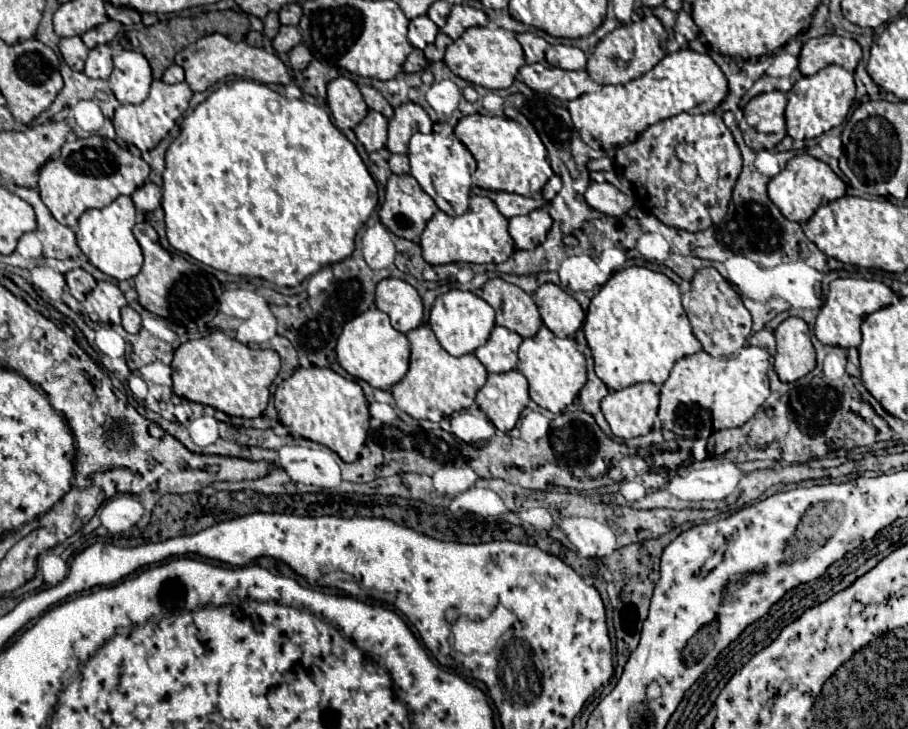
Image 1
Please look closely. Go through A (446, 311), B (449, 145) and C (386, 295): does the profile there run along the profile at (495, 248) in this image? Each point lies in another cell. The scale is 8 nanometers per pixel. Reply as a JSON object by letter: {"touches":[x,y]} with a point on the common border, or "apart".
{"A":"apart","B":{"touches":[456,215]},"C":"apart"}

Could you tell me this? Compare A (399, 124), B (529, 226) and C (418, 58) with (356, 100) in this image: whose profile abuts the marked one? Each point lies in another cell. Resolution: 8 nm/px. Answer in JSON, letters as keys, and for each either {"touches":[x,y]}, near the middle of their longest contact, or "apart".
{"A":"apart","B":"apart","C":"apart"}

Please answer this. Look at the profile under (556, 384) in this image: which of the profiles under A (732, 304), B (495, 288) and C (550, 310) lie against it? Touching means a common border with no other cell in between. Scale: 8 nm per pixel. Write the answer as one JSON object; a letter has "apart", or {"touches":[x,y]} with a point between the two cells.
{"A":"apart","B":{"touches":[533,334]},"C":{"touches":[555,333]}}

